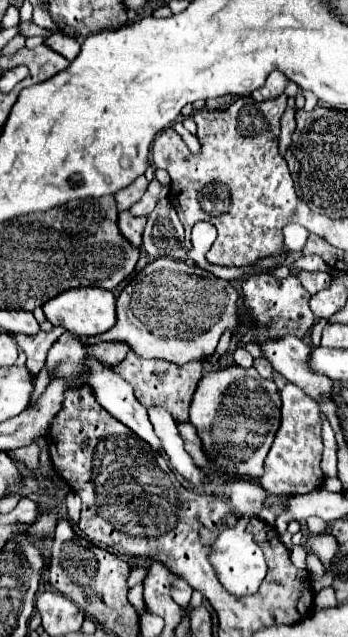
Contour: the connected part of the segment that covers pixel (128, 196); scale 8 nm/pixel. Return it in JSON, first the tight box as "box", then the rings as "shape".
{"box":[115,176,149,212],"shape":[[[139,176],[131,186],[119,190],[119,192],[115,194],[115,200],[117,200],[117,208],[119,208],[119,212],[131,208],[137,200],[141,200],[143,192],[147,190],[147,184],[149,184],[147,178],[145,178],[145,176]]]}

